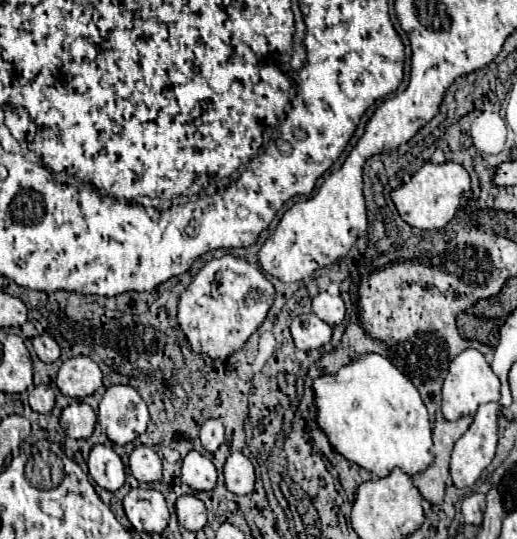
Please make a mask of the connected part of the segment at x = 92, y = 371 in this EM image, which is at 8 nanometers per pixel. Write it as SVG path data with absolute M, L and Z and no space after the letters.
M86 356L70 358L60 366L56 384L64 396L86 398L102 386L102 372L98 364Z

